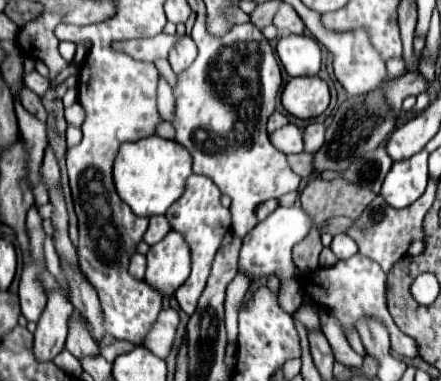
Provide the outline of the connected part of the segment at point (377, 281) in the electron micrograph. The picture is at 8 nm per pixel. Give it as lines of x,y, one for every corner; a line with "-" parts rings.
355,254
347,260
339,260
337,264
329,266
329,268
317,268
315,270
315,276
313,272
305,272
301,276
297,276
297,282
301,286
303,292
307,292
307,296
311,300
315,300
319,306
327,308
341,324
343,332
347,330
357,330
357,322
361,318
375,318
379,320
387,330
389,330
389,336
391,336
391,350
399,356
407,356
407,358
413,358
417,356
417,344
411,336
403,334
389,310
387,310
387,304
385,304
385,288
387,288
387,274
381,270
381,266
377,266
377,262
361,256
361,254

